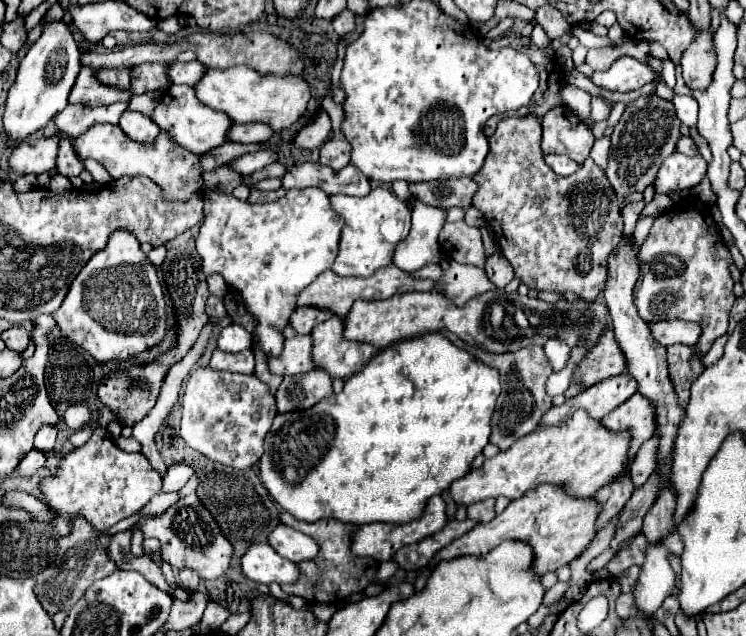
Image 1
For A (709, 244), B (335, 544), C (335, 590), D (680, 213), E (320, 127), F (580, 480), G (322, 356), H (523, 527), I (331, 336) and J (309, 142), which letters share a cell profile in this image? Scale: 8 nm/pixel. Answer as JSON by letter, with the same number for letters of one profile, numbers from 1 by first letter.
{"A":1,"B":2,"C":2,"D":1,"E":3,"F":4,"G":5,"H":6,"I":5,"J":3}

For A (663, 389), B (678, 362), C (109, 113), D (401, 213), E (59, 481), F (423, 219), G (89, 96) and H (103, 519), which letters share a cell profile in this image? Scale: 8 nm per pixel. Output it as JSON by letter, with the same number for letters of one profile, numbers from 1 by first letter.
{"A":1,"B":2,"C":3,"D":4,"E":5,"F":6,"G":7,"H":5}

